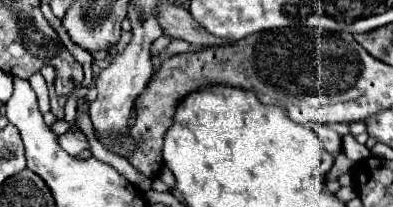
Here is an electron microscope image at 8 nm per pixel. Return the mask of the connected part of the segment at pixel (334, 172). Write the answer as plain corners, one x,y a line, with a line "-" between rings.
343,149
339,151
339,155
335,157
335,165
333,165
333,169
329,171
329,175
327,177
331,177
331,179
337,179
339,175
343,175
343,173
347,173
351,167
353,167
355,163
351,161
351,159
347,159
347,155
343,153

